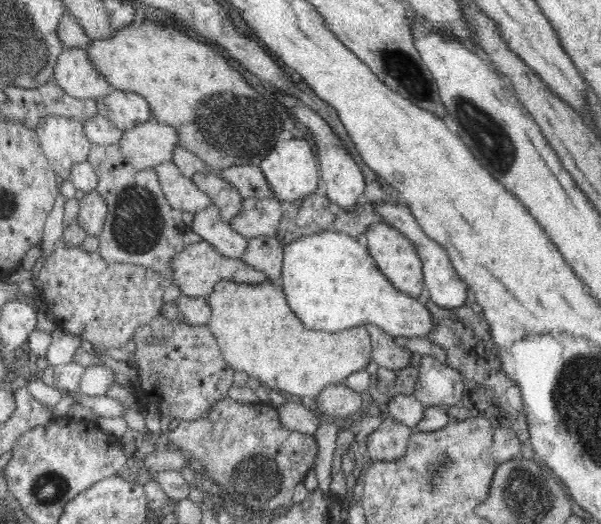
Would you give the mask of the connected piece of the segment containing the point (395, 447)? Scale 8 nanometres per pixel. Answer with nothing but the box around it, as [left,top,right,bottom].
[366,416,413,462]

